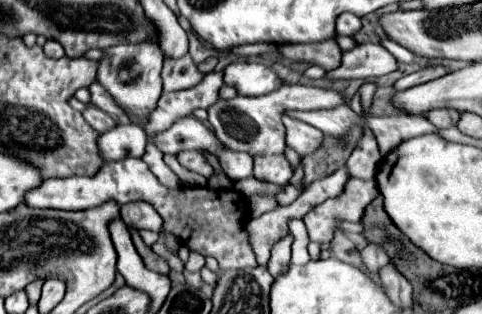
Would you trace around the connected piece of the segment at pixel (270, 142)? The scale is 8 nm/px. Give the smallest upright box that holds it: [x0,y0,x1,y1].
[207,84,347,156]

